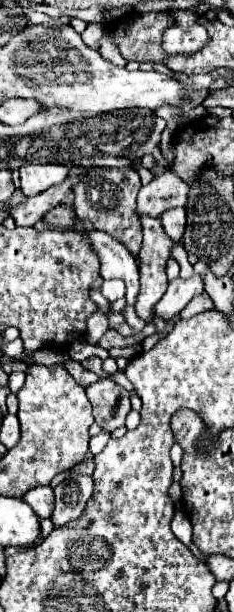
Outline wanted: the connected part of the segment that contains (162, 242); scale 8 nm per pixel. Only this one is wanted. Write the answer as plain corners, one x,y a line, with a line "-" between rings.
141,219
143,225
143,245
137,255
141,271
141,291
135,301
137,315
145,321
153,321
153,307
163,297
167,289
165,263
169,259
169,249
173,241
165,235
159,219

